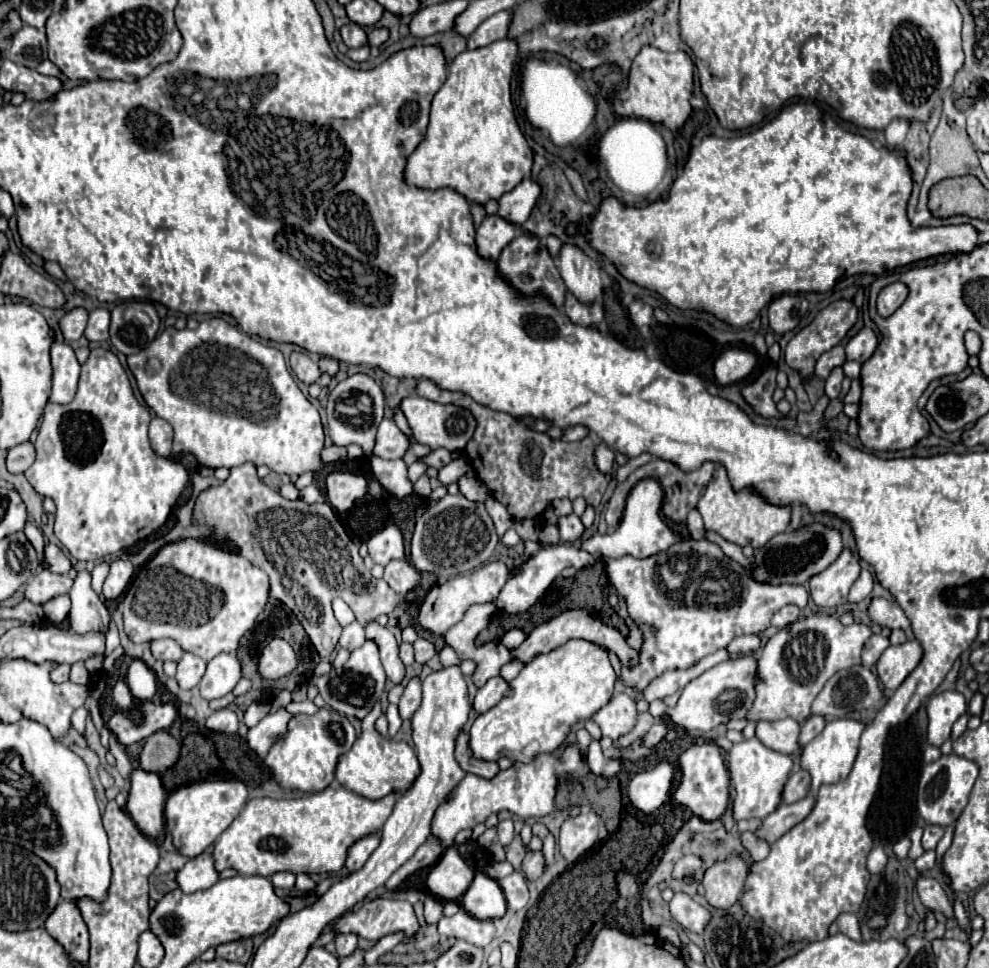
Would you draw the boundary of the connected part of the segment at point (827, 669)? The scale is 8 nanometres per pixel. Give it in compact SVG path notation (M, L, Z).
M809 615L799 619L785 629L779 629L767 645L761 649L757 699L747 715L751 721L777 721L791 717L795 721L805 721L811 715L811 703L823 689L827 679L837 671L853 665L861 665L861 649L871 637L871 629L863 623L853 623L849 627L841 625L835 615Z

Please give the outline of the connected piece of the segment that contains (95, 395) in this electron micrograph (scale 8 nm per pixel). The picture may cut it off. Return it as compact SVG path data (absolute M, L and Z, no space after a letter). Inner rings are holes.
M101 347L93 349L83 365L75 399L69 405L49 403L45 407L35 441L37 457L25 471L25 477L39 495L47 495L55 501L55 535L75 559L95 561L149 537L165 524L183 493L189 473L181 463L165 459L151 449L147 439L149 421L151 413L135 399L129 377L117 355Z

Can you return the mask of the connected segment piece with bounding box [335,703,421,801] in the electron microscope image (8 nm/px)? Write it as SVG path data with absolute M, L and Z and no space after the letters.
M375 703L375 707L363 719L361 737L357 737L353 749L339 759L339 765L335 771L335 779L345 789L349 789L361 797L367 797L371 801L383 799L389 793L405 793L421 773L421 765L419 765L419 761L415 757L415 749L411 745L407 745L405 741L391 741L391 739L379 737L379 733L373 727L375 719L379 715L381 715L381 703Z

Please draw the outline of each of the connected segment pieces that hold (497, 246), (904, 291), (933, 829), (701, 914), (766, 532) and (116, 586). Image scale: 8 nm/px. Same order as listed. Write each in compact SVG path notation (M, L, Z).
M499 215L485 217L485 221L475 233L477 255L485 261L497 261L503 247L515 237L515 233L517 233L517 227L503 221Z
M903 283L887 285L879 293L879 299L877 299L877 311L879 311L879 315L881 317L891 317L891 313L895 313L903 305L907 295L909 295L907 285L903 285Z
M927 825L925 833L923 833L923 849L935 849L939 839L943 837L943 827L939 825Z
M675 893L673 895L673 899L669 901L669 911L671 911L671 917L685 931L691 931L691 933L701 933L703 925L707 925L707 921L711 919L709 911L705 907L701 907L699 903L695 903L685 893Z
M719 465L713 473L713 479L709 481L703 497L697 503L697 509L705 521L705 529L719 533L723 539L737 543L737 545L751 545L751 547L763 547L775 533L781 533L789 525L791 507L789 505L773 505L763 495L753 491L751 487L745 487L741 491L733 491L727 471L723 465Z
M119 559L119 561L113 561L111 563L111 571L105 579L105 585L103 585L103 595L105 599L117 599L125 593L131 577L135 573L135 567L131 561L125 561L125 559Z

